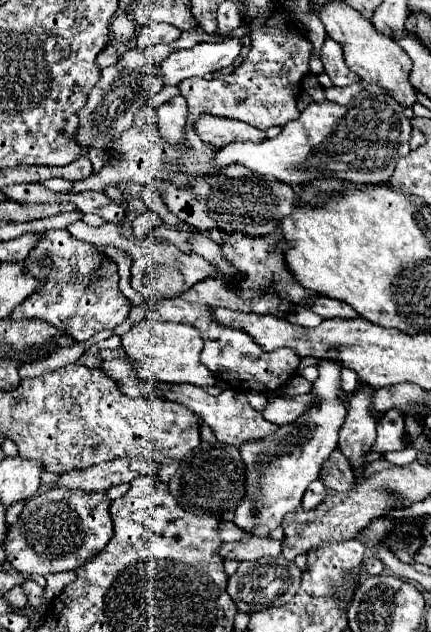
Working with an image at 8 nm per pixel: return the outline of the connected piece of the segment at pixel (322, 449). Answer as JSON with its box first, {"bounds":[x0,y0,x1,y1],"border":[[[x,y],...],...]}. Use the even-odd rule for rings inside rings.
{"bounds":[234,362,346,536],"border":[[[322,362],[318,366],[320,378],[314,382],[314,396],[320,396],[320,406],[314,406],[294,424],[280,426],[278,432],[262,442],[246,442],[240,454],[246,462],[246,498],[236,512],[234,524],[252,536],[268,536],[270,530],[282,524],[282,518],[300,506],[308,484],[320,474],[322,464],[338,446],[338,430],[346,420],[346,406],[340,402],[340,366],[336,362]]]}

